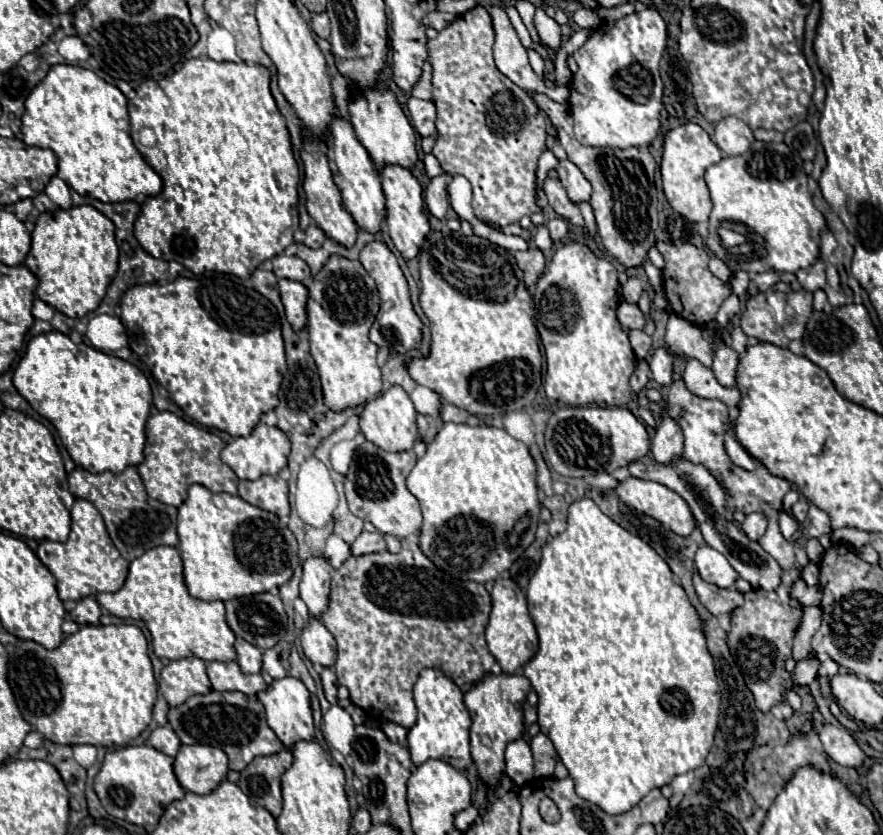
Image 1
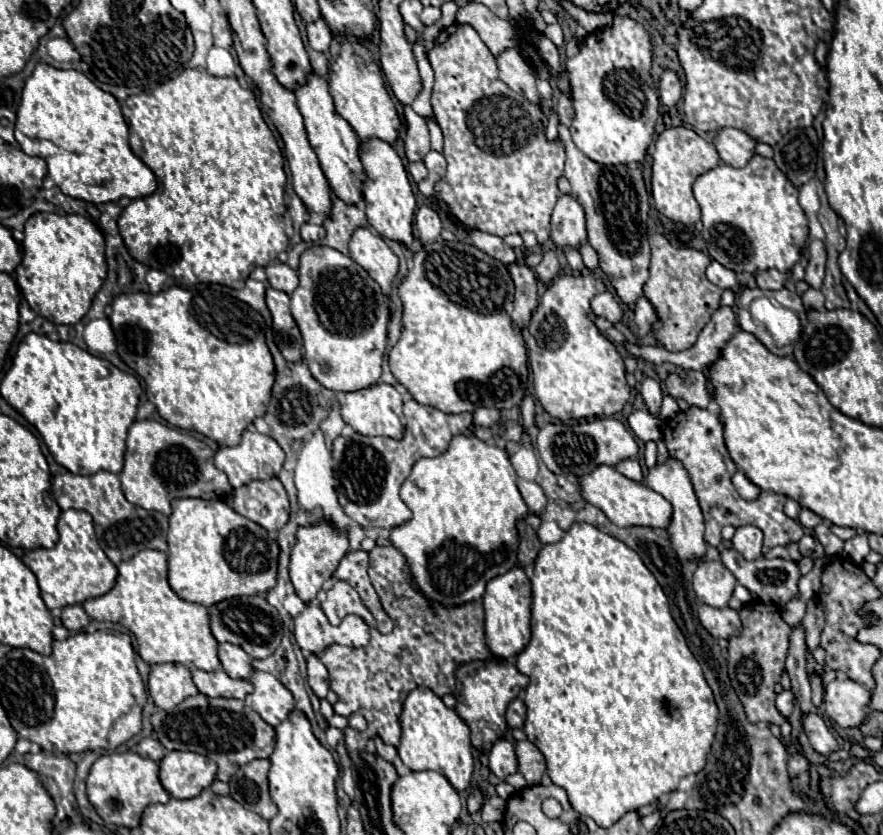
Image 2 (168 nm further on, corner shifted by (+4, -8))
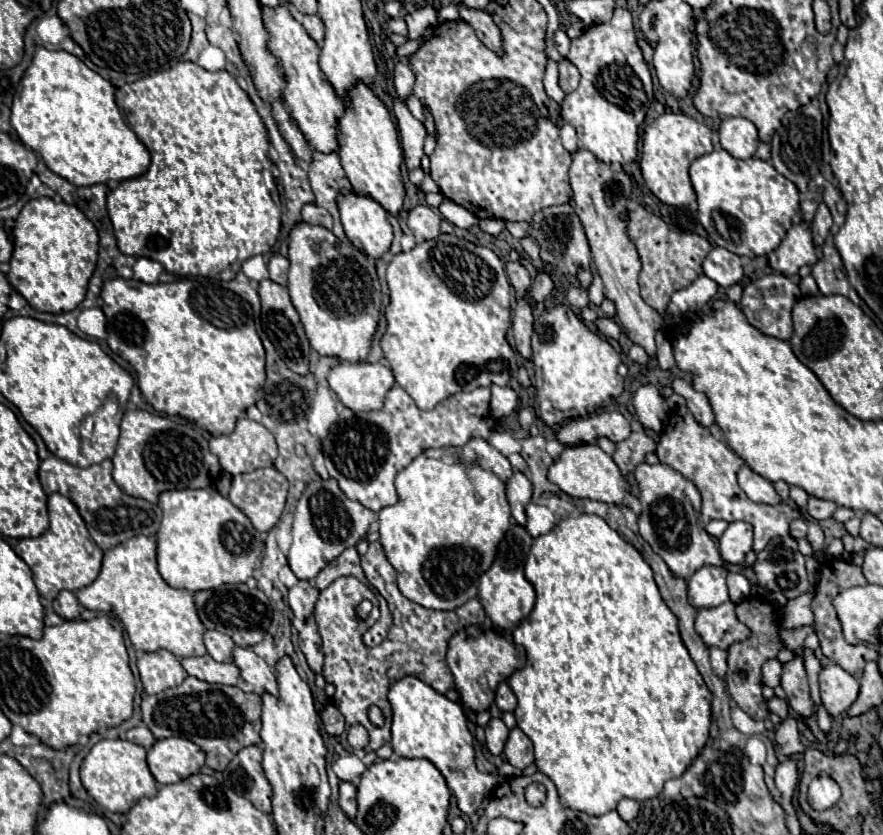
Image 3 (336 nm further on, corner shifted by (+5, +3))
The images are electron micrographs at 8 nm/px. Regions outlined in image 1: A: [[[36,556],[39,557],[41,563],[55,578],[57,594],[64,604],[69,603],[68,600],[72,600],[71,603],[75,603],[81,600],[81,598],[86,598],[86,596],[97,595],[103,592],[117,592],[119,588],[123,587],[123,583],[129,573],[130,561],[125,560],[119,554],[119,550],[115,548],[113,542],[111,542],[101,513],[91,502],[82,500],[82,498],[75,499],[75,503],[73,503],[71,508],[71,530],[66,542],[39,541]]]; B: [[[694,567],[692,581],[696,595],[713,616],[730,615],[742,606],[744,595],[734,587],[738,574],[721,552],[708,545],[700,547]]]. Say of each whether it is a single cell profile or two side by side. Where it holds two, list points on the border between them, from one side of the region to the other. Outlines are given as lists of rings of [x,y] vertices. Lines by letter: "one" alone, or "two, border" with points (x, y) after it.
A: one
B: two, border (695, 569), (702, 579), (710, 583), (719, 587), (733, 587)

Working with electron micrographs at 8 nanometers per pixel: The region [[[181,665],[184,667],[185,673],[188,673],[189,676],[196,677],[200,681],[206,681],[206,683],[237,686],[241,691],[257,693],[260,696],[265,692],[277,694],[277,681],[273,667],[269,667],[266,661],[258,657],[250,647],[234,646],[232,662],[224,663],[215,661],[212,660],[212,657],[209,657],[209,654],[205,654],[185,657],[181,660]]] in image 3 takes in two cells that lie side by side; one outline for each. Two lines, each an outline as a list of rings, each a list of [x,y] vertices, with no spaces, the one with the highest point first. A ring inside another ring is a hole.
[[[234,646],[232,651],[232,662],[240,669],[237,687],[246,693],[265,692],[277,694],[277,681],[273,667],[269,667],[266,661],[258,657],[252,648]]]
[[[209,654],[185,657],[181,665],[189,676],[210,684],[236,686],[240,677],[240,669],[233,662],[215,661]]]

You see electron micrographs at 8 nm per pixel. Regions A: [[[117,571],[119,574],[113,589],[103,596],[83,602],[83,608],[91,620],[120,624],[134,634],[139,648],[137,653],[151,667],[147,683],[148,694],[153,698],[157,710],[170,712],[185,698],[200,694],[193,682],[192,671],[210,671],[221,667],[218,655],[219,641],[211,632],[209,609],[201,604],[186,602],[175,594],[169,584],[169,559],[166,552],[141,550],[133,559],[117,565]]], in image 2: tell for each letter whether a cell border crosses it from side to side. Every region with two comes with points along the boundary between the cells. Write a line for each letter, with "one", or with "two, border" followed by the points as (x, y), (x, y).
A: two, border (150, 665), (177, 662), (186, 665), (192, 670)

